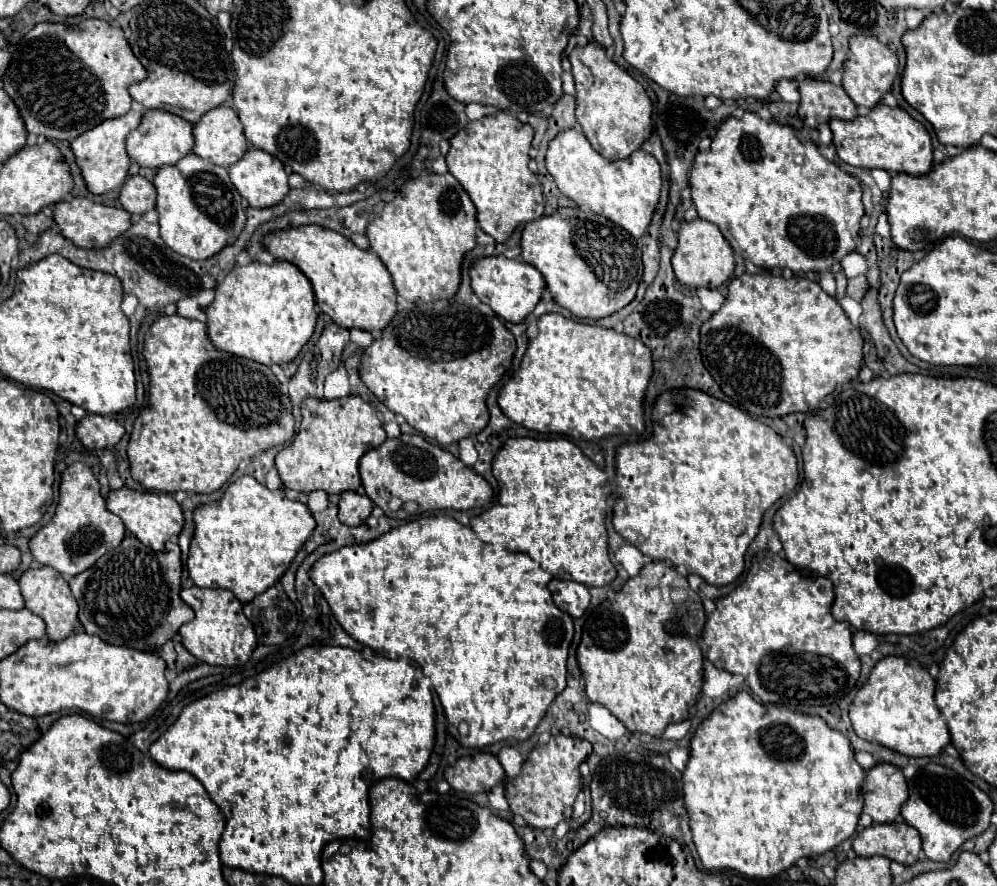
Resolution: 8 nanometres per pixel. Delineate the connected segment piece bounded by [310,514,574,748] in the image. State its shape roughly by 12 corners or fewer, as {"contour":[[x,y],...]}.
{"contour":[[450,516],[324,554],[338,624],[468,748],[566,688],[552,574]]}

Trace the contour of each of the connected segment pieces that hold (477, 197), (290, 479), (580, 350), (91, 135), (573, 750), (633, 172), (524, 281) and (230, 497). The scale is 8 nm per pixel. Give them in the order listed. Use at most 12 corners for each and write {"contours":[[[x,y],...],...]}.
{"contours":[[[510,112],[450,140],[448,172],[506,242],[544,214],[534,130]],[[360,396],[306,398],[276,454],[286,488],[360,488],[358,460],[384,442]],[[538,320],[498,406],[574,440],[644,432],[640,340]],[[140,112],[104,120],[72,144],[86,188],[124,184],[126,136]],[[556,734],[514,780],[510,810],[532,828],[568,820],[592,744]],[[580,128],[546,170],[576,206],[646,232],[662,188],[652,154],[606,160]],[[502,254],[476,258],[470,286],[512,324],[546,290],[530,264]],[[240,476],[194,510],[200,588],[248,602],[280,580],[316,522]]]}

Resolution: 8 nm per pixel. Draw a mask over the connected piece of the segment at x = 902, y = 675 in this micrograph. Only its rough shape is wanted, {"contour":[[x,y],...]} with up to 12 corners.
{"contour":[[902,656],[876,662],[850,704],[860,738],[936,756],[950,732],[936,682]]}

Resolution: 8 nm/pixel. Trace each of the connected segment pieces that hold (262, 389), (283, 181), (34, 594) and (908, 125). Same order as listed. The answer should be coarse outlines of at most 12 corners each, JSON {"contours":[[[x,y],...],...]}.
{"contours":[[[206,324],[144,336],[128,444],[146,490],[208,494],[294,436],[264,364]],[[250,148],[228,170],[252,208],[288,194],[284,164]],[[54,568],[18,578],[26,608],[50,640],[68,638],[78,604]],[[880,102],[832,118],[842,162],[864,170],[932,170],[926,128]]]}

